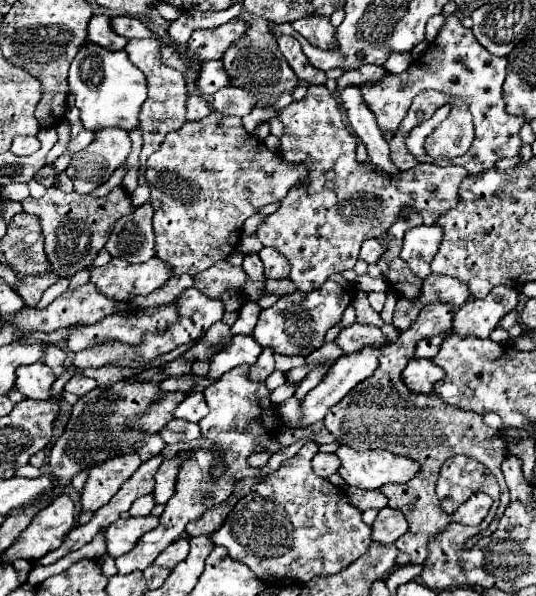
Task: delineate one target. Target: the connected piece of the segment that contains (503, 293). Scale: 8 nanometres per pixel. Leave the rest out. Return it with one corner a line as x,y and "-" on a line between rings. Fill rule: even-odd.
507,286
493,288
487,298
471,300
461,306
453,320
453,330
457,336
477,336
489,338
497,328
499,320
517,306
517,290

